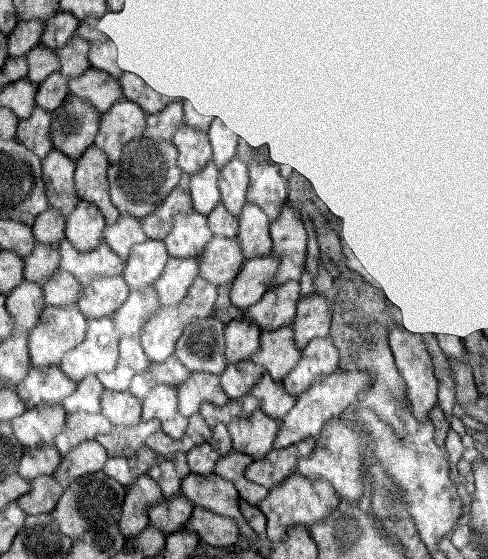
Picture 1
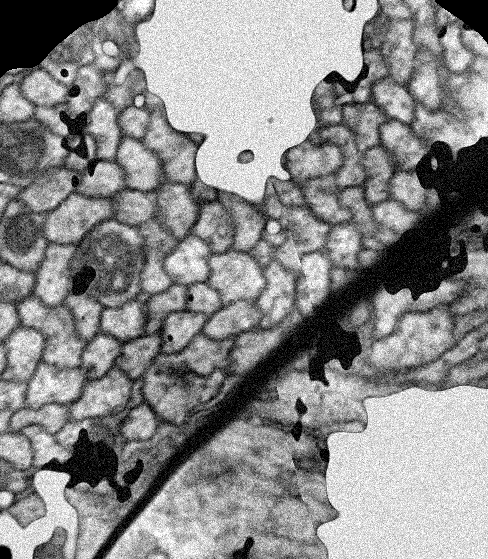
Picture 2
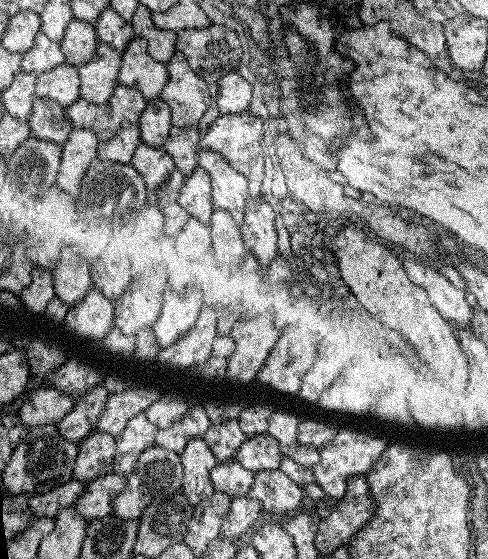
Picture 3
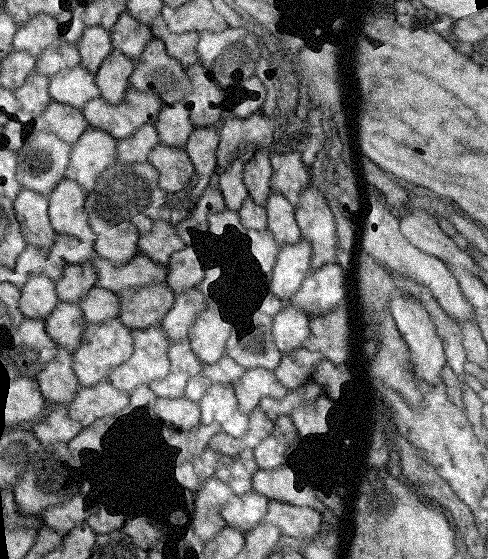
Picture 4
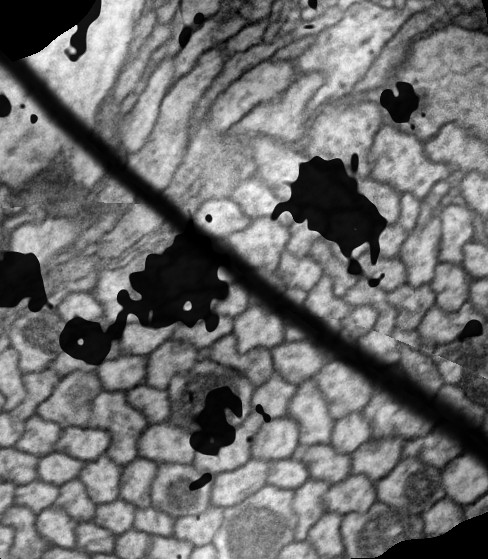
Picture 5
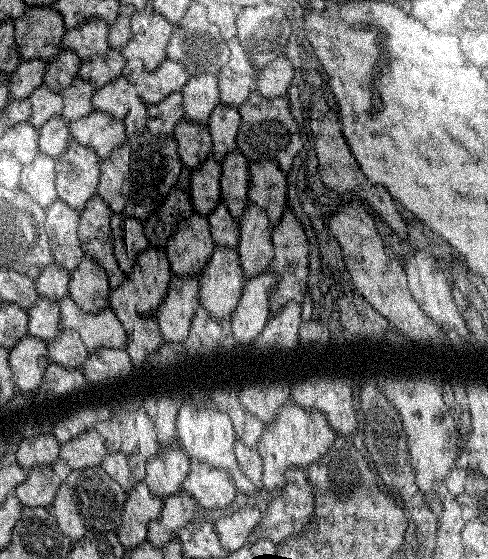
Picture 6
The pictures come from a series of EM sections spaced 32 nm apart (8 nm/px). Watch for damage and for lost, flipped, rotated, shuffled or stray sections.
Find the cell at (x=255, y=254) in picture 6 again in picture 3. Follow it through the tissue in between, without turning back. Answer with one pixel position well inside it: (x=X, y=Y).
(x=227, y=238)

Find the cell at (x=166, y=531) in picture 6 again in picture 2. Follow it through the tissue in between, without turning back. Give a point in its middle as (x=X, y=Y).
(x=425, y=89)

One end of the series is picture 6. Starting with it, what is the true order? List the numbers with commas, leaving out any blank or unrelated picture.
6, 1, 4, 5, 2, 3

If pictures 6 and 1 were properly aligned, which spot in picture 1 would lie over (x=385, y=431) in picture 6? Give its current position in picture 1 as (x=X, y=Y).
(x=390, y=498)

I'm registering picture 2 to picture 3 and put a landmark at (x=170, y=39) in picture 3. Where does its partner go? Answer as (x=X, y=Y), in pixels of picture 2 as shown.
(x=53, y=426)

